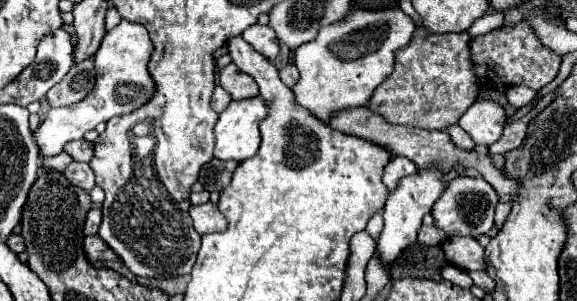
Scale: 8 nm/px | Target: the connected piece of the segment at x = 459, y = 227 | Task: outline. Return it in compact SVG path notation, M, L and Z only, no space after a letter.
M456 177L448 183L442 197L432 207L432 217L436 225L446 235L482 235L494 227L494 209L498 205L496 191L482 177Z

